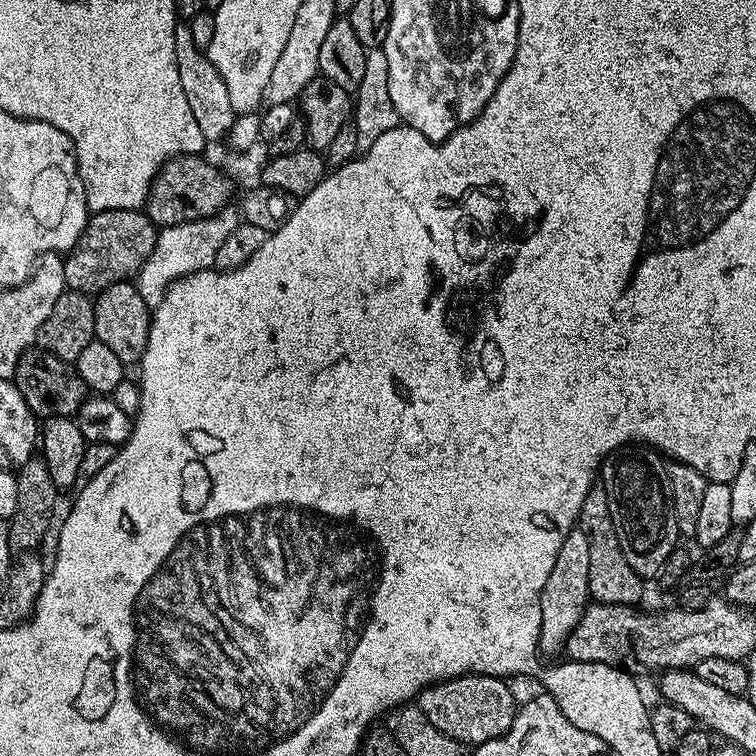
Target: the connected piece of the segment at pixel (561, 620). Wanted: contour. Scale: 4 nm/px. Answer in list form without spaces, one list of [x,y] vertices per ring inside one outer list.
[[[577,526],[572,529],[562,542],[562,550],[558,550],[558,558],[554,558],[554,570],[550,570],[550,578],[546,578],[546,586],[540,595],[542,610],[542,626],[540,627],[540,648],[552,648],[555,644],[563,645],[568,635],[578,626],[584,617],[584,609],[590,603],[590,542],[584,529]]]

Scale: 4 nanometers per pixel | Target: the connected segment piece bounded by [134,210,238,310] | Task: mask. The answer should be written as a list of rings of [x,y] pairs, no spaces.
[[[232,210],[217,212],[215,216],[191,220],[185,224],[161,228],[157,231],[154,250],[134,277],[138,294],[142,294],[142,302],[146,302],[149,310],[158,307],[166,290],[175,280],[181,280],[182,277],[195,272],[207,272],[216,268],[218,249],[222,247],[222,242],[226,242],[226,238],[230,238],[238,223],[237,213],[233,212]]]

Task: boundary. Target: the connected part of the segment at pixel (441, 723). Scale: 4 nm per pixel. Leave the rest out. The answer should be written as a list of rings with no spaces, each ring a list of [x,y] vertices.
[[[470,672],[467,676],[455,676],[449,680],[441,680],[439,684],[429,684],[418,697],[418,707],[426,718],[430,718],[433,726],[438,726],[442,734],[450,734],[458,743],[465,746],[479,746],[506,734],[514,722],[518,711],[518,699],[508,689],[509,681],[499,676],[487,676]]]

